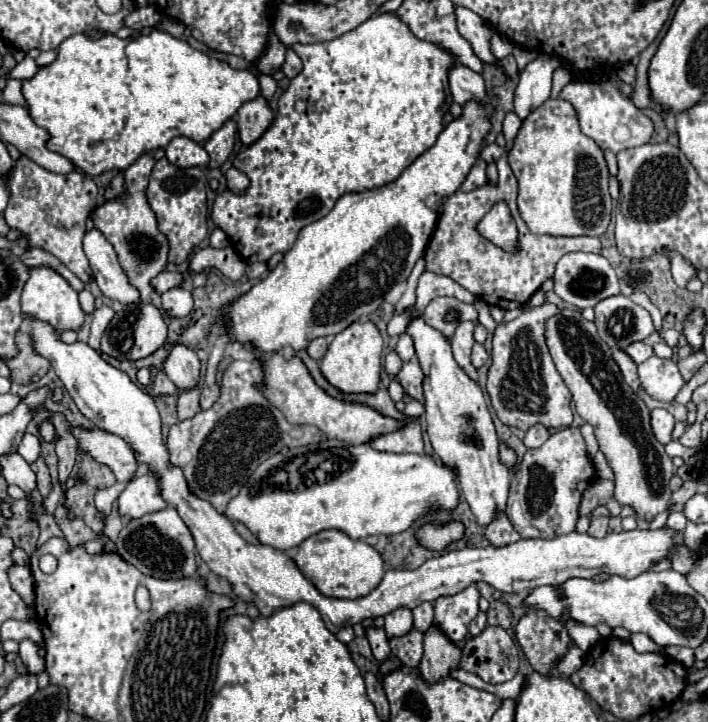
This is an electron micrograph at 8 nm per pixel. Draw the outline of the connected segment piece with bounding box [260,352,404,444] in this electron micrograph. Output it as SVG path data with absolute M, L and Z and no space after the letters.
M276 352L270 358L264 358L264 360L260 358L260 366L264 370L264 382L260 384L262 394L292 424L318 426L328 438L336 438L336 440L342 440L342 442L348 442L348 444L364 444L364 442L370 442L376 436L396 432L396 430L400 430L404 426L404 420L384 416L384 414L380 414L378 410L374 410L374 408L370 408L366 404L332 398L330 394L326 394L314 382L308 368L304 366L304 362L298 356L286 360L280 352Z

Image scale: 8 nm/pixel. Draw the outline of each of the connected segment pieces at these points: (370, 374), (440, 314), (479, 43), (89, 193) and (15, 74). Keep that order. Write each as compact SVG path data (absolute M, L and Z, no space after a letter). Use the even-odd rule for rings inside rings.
M366 320L366 322L352 322L352 326L344 328L340 334L334 336L332 344L328 346L320 368L322 374L328 378L330 384L334 384L338 390L348 394L360 394L360 392L376 392L380 386L380 354L382 354L382 336L378 328Z
M442 296L442 298L434 298L426 306L424 320L436 330L440 330L446 338L450 338L460 322L472 320L474 324L478 324L478 314L472 304L464 304L458 298Z
M456 6L456 24L458 32L472 44L476 56L482 62L496 62L496 58L490 52L490 38L494 34L492 26L488 26L478 14L462 6Z
M22 156L14 164L14 176L8 182L10 202L4 210L4 218L10 228L24 232L32 248L42 248L54 254L64 266L68 266L84 284L94 280L86 254L82 252L82 238L86 234L86 218L96 208L96 184L90 176L72 170L68 174L48 172Z
M32 49L28 52L24 60L18 62L18 64L8 72L6 78L16 78L16 80L32 78L32 76L36 74L36 68L38 68L38 66L36 66L35 58L40 54L40 52L40 49Z

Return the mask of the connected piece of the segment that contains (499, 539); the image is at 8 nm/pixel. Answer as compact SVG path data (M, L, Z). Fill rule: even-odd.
M498 514L498 518L486 528L484 536L488 538L488 542L496 548L500 546L508 546L512 542L518 542L520 540L520 534L512 528L512 524L508 522L506 514Z

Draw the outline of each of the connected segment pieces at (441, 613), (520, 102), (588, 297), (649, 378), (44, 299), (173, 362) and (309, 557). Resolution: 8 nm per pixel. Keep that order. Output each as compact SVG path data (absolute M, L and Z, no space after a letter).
M476 584L468 586L466 590L462 590L460 594L448 596L448 598L438 598L434 602L434 628L442 630L450 642L458 644L466 638L468 634L468 626L472 622L472 618L476 618L478 614L478 588Z
M536 56L520 74L520 82L514 90L514 112L526 118L534 108L550 98L552 72L560 66L554 56Z
M570 252L570 254L562 256L560 262L556 264L556 272L554 272L552 280L554 280L554 292L562 300L566 300L568 304L572 304L572 306L576 306L580 310L588 308L588 306L594 308L600 300L620 294L616 272L614 272L612 264L602 254Z
M658 356L638 364L638 378L644 392L660 402L672 402L680 388L686 384L676 362Z
M48 266L28 268L28 272L30 272L30 278L22 290L22 310L30 316L36 316L38 320L52 324L58 332L78 330L84 322L84 312L78 302L78 292L72 290L72 286L56 270L48 268Z
M174 344L164 360L164 372L178 388L196 388L200 374L200 360L196 352L184 344Z
M324 530L310 536L298 546L294 562L322 594L332 598L362 598L370 594L384 576L384 560L378 550L362 540L348 538L342 530Z

